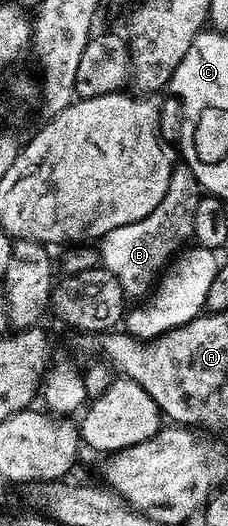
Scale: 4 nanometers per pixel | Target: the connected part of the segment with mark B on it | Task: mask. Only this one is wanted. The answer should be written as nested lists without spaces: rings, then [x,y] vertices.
[[[175,166],[168,193],[164,193],[164,201],[160,201],[160,205],[156,205],[156,209],[152,209],[148,217],[132,225],[112,229],[112,233],[102,236],[101,266],[106,267],[118,278],[127,300],[145,300],[165,272],[168,260],[177,256],[191,242],[194,234],[194,214],[199,198],[200,188],[189,167]]]

